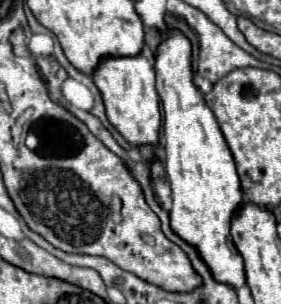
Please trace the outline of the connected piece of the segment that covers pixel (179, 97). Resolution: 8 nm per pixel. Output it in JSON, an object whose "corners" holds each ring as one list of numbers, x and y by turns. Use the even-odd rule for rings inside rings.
{"corners":[[166,28,166,32,160,36,160,44,156,48,154,70,156,70,158,96,160,96,162,108,164,108,164,140,166,140,164,142,164,168,168,172,168,180,172,186,172,200,174,200,172,210,170,210,172,230,180,238,184,238,188,244,198,248,200,256,210,266,210,270,218,282,240,288,246,282,244,262,230,238,230,220,232,220,236,208,244,202,242,186,240,186,240,180,236,174,236,164,234,164,232,152,220,132,220,126,212,114,212,110,206,106,204,94,194,84,192,44,180,30]]}

